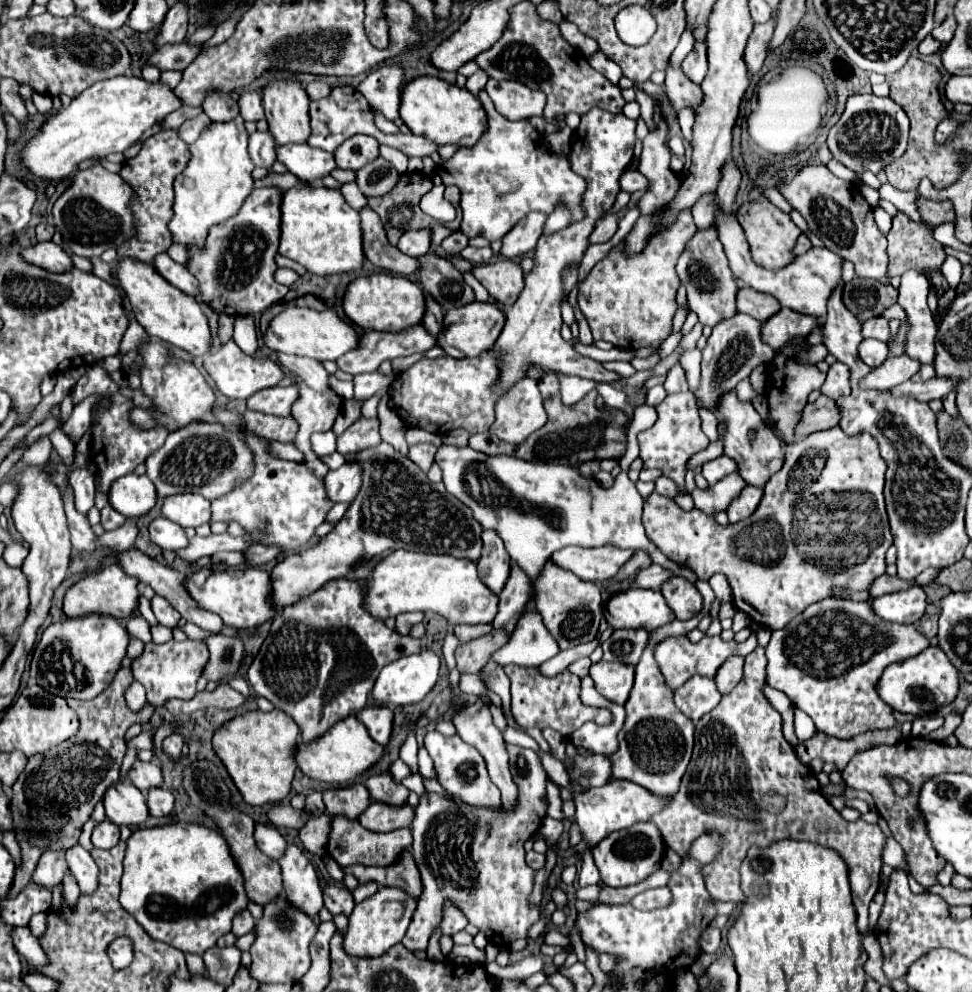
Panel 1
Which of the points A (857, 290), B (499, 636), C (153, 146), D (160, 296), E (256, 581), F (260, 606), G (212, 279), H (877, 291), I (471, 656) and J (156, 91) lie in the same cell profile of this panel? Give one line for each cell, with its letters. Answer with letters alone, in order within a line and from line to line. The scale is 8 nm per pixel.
A H
B I
C
D
E F
G
J

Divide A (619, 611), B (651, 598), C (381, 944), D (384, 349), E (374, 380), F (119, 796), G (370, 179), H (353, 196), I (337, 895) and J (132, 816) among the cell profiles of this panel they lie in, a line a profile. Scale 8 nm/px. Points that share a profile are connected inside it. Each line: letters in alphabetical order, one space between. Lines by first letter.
A B
C
D
E
F J
G
H
I

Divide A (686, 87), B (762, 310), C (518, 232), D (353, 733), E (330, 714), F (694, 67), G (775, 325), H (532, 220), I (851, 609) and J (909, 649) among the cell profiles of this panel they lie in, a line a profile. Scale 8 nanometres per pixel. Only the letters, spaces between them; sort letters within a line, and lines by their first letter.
A
B
C H
D
E
F
G
I J

